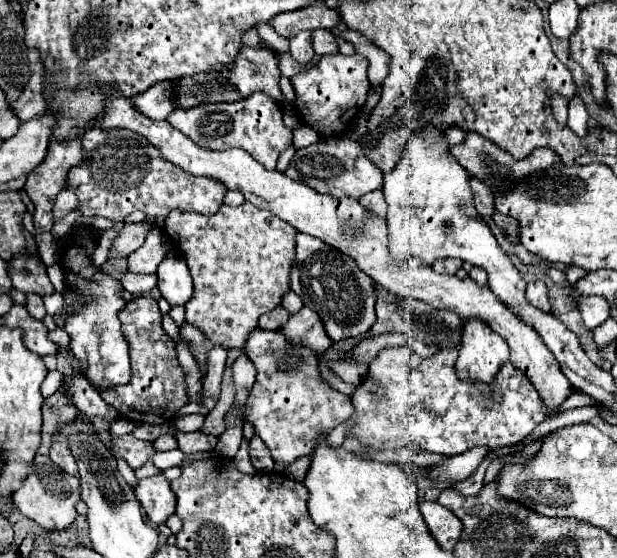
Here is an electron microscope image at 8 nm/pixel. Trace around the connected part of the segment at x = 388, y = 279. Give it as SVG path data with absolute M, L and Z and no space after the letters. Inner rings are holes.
M116 96L108 102L104 108L102 120L94 120L94 126L110 130L110 128L128 128L132 132L142 134L148 138L166 160L172 164L188 170L194 176L210 176L226 184L228 190L238 190L244 194L248 202L252 202L258 208L266 208L278 218L286 220L290 226L294 226L298 232L306 232L314 238L320 238L322 242L334 246L336 250L344 252L346 256L354 258L356 266L374 278L378 286L384 286L388 290L394 290L400 296L406 298L416 298L432 308L440 310L450 310L460 314L462 318L482 318L494 332L498 332L510 346L510 362L522 370L534 388L538 390L542 402L546 402L546 410L550 414L556 412L556 408L572 394L570 380L562 374L558 360L554 354L544 346L544 340L540 334L526 322L522 322L512 310L492 292L488 290L490 286L476 284L472 278L460 280L458 276L450 274L438 274L428 266L422 266L420 260L412 258L406 263L391 264L391 257L388 254L388 226L384 218L378 218L376 214L370 214L358 200L354 198L334 198L328 194L314 192L310 186L304 186L300 182L290 180L288 176L276 172L276 170L266 170L260 162L256 162L248 152L242 148L232 148L224 152L212 152L196 146L190 138L186 138L182 132L172 128L166 120L162 122L152 122L150 118L142 116L128 98Z

